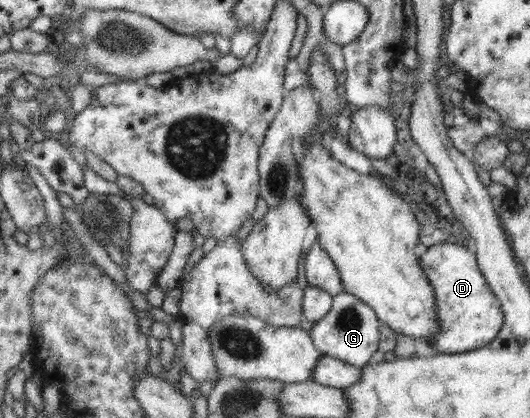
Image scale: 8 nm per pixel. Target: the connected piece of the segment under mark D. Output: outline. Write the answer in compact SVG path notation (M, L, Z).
M437 243L426 249L424 255L419 256L422 271L426 274L430 285L435 291L439 330L433 335L431 345L438 353L464 353L477 350L490 343L501 330L504 323L501 303L493 294L486 278L482 275L475 254L469 252L464 243Z

